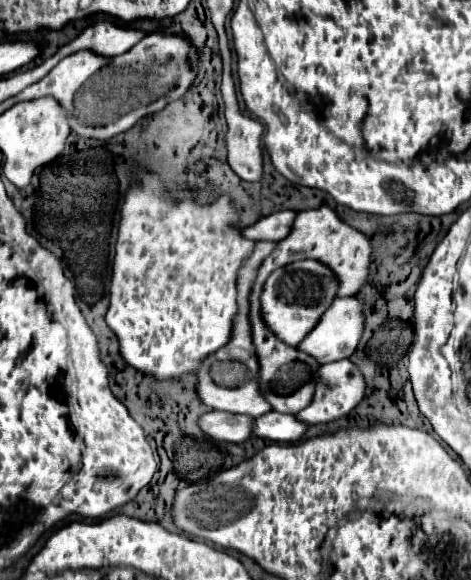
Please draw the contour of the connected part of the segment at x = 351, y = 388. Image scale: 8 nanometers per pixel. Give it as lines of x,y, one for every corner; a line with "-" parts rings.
341,359
341,361
333,361
321,367
321,371
317,373
317,391
313,397
313,403
297,413
297,419
315,425
315,423
329,423
341,417
347,417
365,397
365,379
359,371
359,367
351,361
351,359

